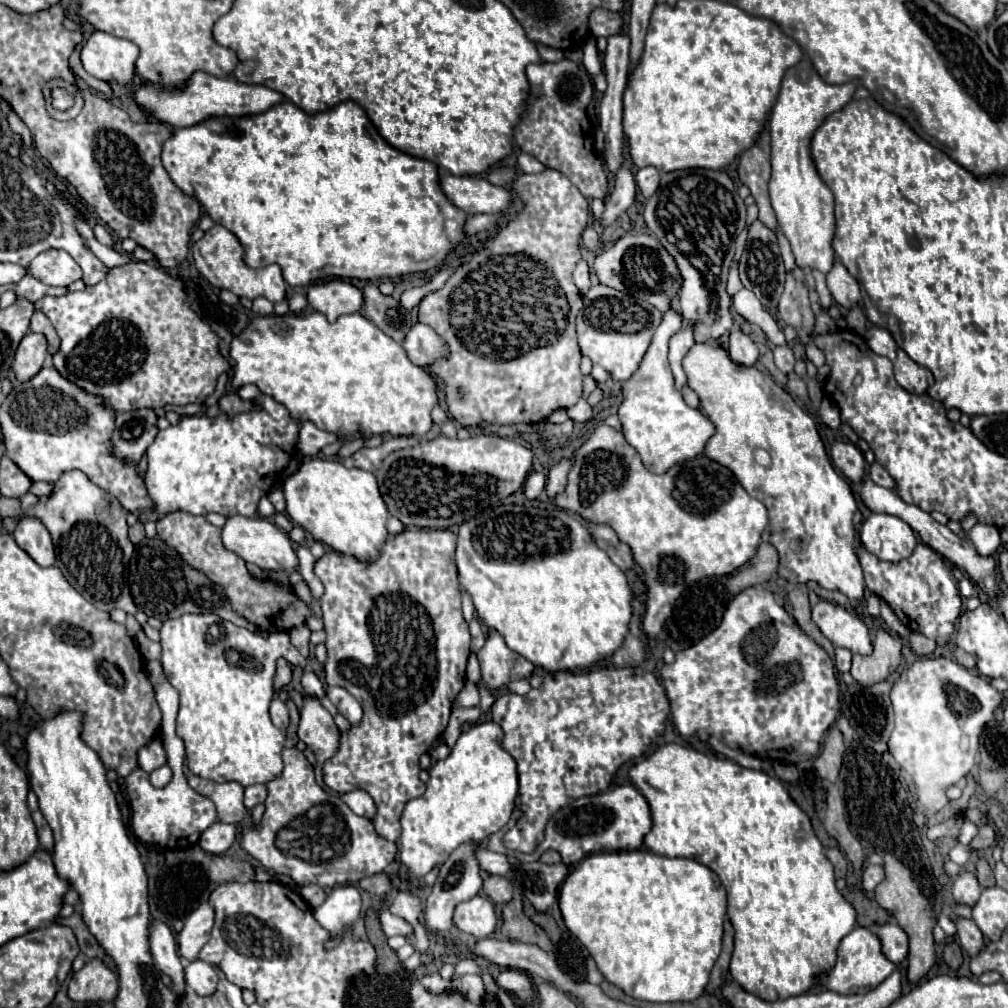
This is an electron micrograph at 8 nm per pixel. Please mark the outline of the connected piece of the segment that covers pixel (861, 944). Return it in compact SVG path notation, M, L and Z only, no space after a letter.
M856 926L850 934L846 934L842 938L842 942L838 946L836 966L822 976L822 984L828 990L840 992L840 994L860 994L860 992L868 992L868 990L876 988L882 980L886 980L892 974L894 968L896 968L896 964L892 964L884 958L878 936L870 928Z

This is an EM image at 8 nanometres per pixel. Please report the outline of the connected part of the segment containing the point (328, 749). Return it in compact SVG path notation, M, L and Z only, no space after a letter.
M314 696L304 698L304 706L300 710L298 738L314 752L316 772L318 772L316 780L322 788L326 788L320 778L320 766L324 764L326 758L330 758L338 750L340 730L336 728L332 716L322 708L318 698L314 698Z

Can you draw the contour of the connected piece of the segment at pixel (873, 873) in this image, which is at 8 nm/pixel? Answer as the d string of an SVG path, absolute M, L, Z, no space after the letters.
M864 866L864 874L862 874L862 888L864 890L874 890L876 884L884 878L884 870L882 866Z

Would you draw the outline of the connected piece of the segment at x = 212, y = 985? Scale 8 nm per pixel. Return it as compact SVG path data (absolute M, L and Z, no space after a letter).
M194 960L186 964L186 984L200 996L210 996L218 986L218 972L212 964L204 960Z

